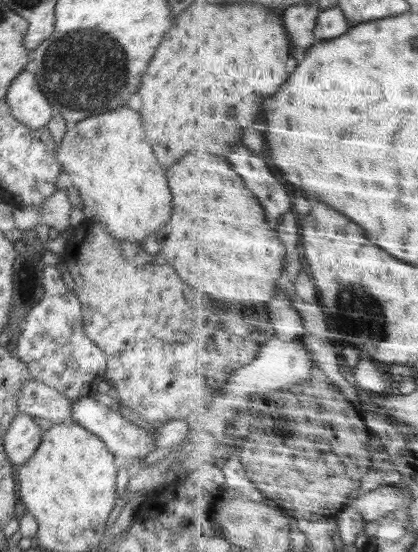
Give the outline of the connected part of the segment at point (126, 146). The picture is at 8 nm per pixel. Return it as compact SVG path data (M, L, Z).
M121 106L117 110L97 113L95 116L76 121L75 126L67 129L64 134L56 156L67 183L73 185L79 192L79 198L83 200L88 216L97 219L97 222L107 230L108 235L117 242L129 241L139 244L145 236L153 234L161 224L165 224L165 220L169 220L173 206L167 178L147 142L141 116L131 108Z

